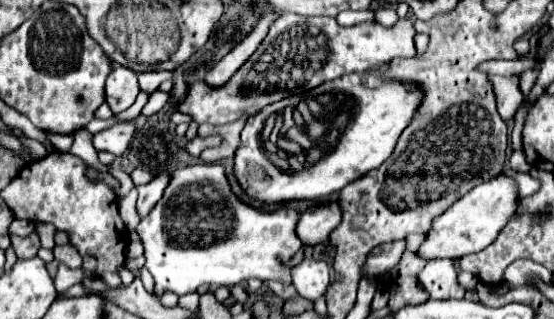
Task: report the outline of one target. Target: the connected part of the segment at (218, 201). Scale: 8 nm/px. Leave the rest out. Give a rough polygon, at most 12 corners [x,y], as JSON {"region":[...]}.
{"region":[[220,163],[142,219],[156,295],[290,281],[300,213],[242,203]]}

